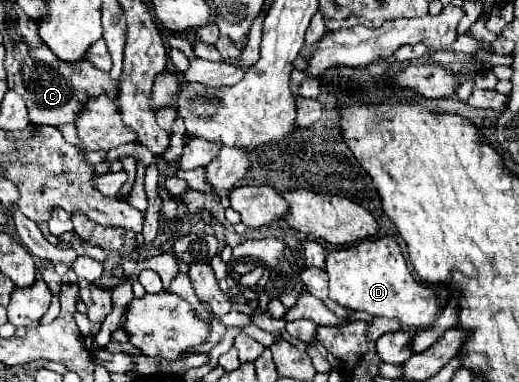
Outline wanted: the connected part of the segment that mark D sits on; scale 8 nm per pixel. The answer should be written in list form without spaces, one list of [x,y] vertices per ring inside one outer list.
[[[368,238],[364,242],[356,242],[352,248],[332,252],[326,258],[326,274],[330,278],[328,298],[346,308],[362,310],[376,318],[398,318],[408,330],[426,328],[436,318],[436,294],[430,286],[414,280],[394,238]]]

